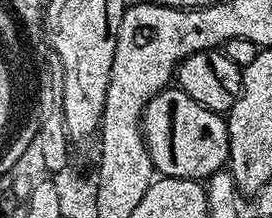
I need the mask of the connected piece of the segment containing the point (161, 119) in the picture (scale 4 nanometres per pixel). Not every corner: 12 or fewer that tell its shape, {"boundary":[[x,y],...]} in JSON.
{"boundary":[[176,86],[158,92],[143,136],[161,177],[205,180],[230,157],[221,113]]}

